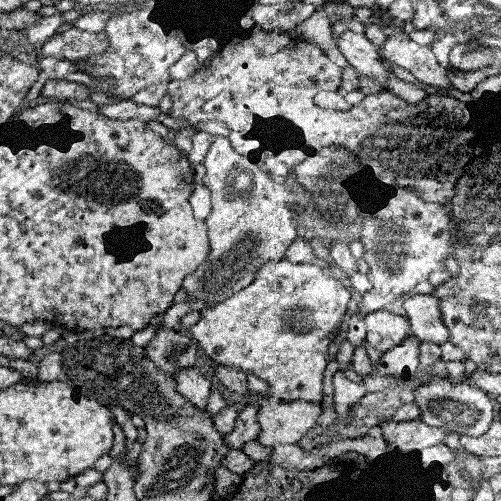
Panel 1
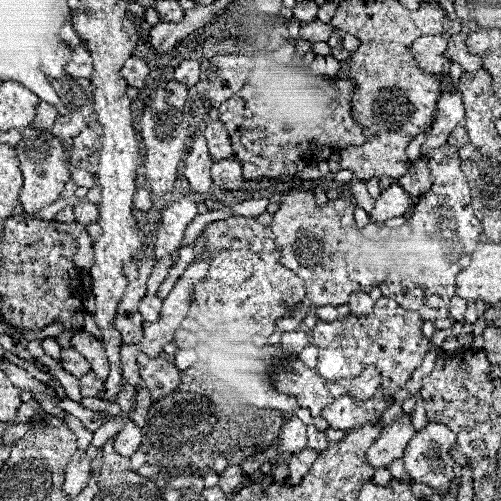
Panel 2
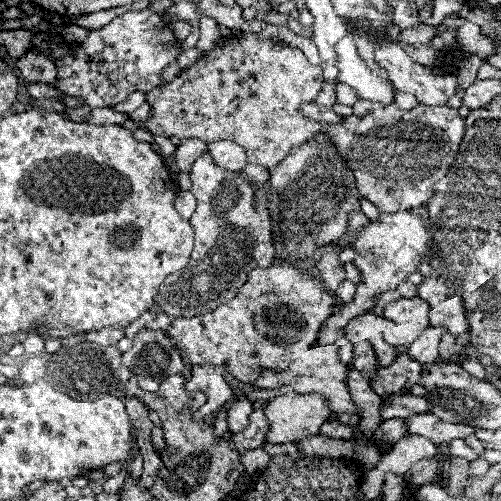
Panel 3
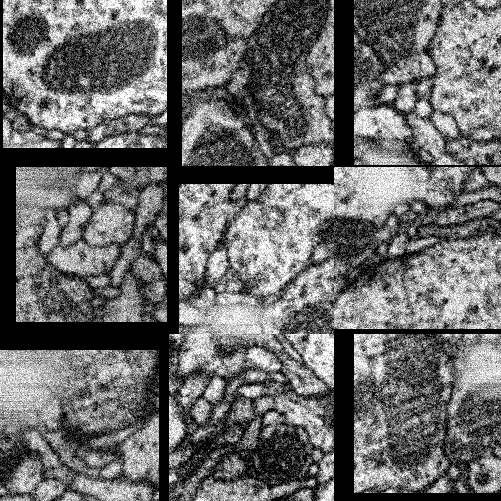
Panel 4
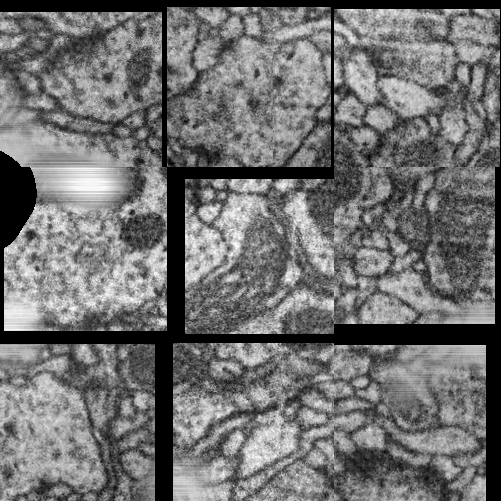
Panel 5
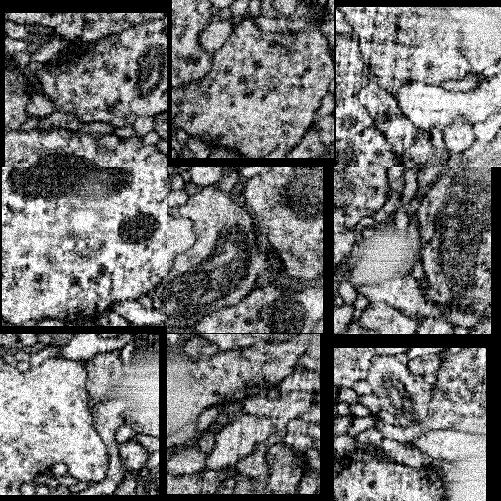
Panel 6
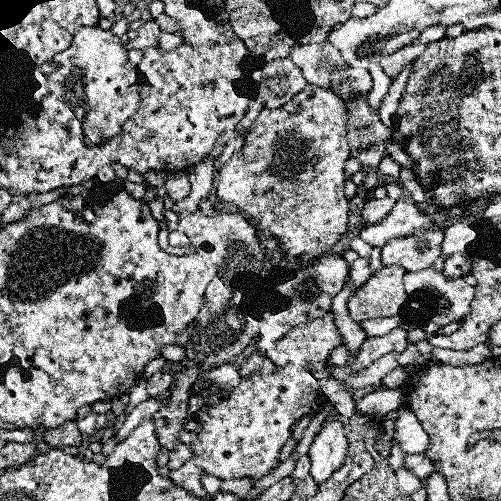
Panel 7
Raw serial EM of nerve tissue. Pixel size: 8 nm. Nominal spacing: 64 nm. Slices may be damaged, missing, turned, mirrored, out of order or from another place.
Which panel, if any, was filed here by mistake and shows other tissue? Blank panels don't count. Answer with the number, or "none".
2

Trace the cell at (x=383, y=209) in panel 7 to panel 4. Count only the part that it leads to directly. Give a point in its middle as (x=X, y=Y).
(x=145, y=269)

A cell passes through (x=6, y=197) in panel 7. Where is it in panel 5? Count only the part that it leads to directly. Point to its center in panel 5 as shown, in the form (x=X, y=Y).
(x=42, y=102)

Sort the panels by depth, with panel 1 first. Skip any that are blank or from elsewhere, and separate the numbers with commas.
1, 3, 4, 5, 6, 7

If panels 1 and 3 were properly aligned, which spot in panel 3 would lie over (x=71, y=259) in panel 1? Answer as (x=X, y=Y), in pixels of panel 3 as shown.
(x=55, y=264)

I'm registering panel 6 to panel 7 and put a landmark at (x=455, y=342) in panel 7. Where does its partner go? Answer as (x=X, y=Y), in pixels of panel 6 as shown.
(x=398, y=435)

